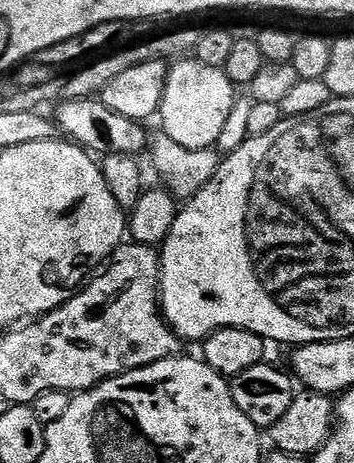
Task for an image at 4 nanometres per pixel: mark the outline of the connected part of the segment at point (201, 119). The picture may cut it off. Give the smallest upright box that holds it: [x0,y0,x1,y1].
[160,59,236,149]

